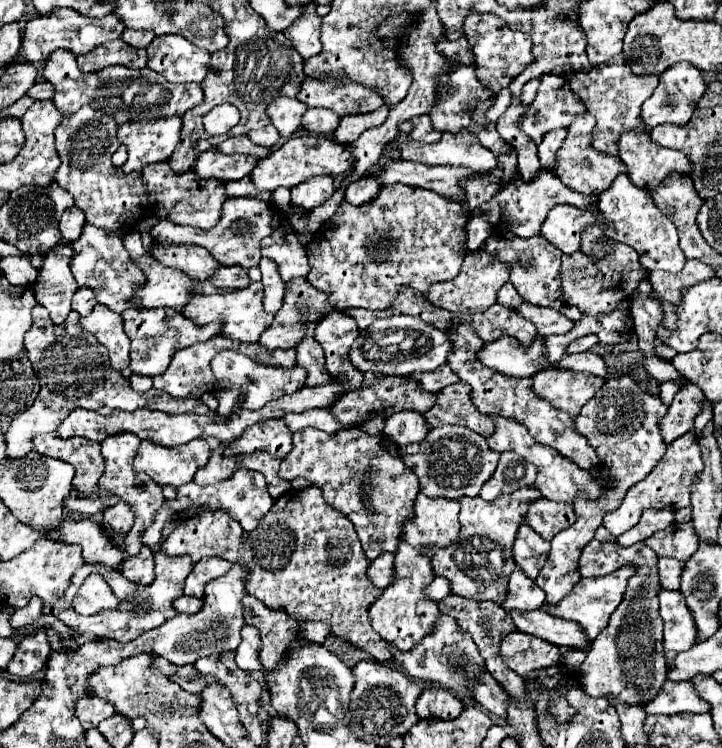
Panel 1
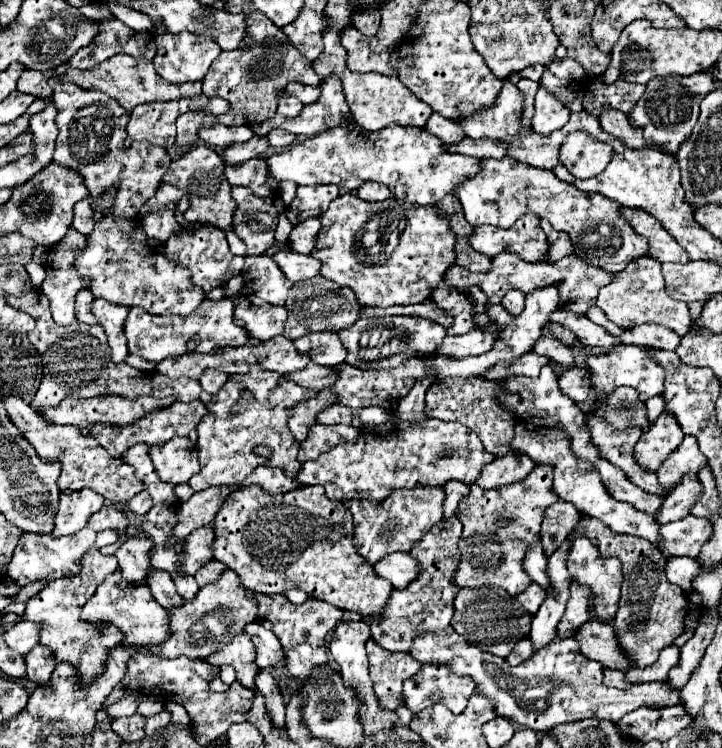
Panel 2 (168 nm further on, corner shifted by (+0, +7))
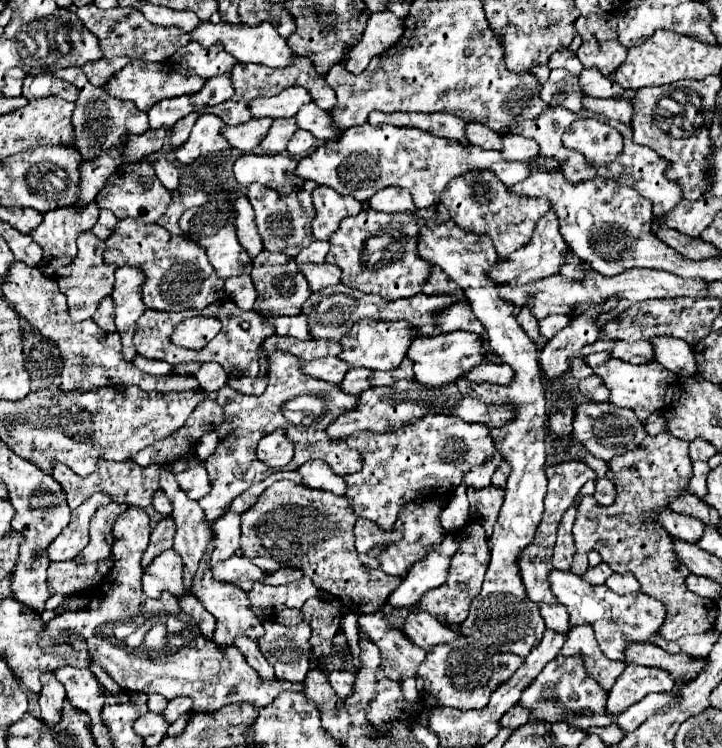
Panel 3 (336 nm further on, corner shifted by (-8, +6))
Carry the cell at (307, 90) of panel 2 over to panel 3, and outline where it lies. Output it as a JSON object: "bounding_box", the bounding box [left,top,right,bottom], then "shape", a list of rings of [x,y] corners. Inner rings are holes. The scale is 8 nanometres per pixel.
{"bounding_box":[250,87,310,119],"shape":[[[292,87],[292,89],[284,89],[282,93],[268,97],[268,99],[254,99],[250,103],[250,113],[256,119],[262,117],[270,117],[270,119],[278,119],[278,117],[294,117],[302,105],[310,103],[310,93],[302,87]]]}

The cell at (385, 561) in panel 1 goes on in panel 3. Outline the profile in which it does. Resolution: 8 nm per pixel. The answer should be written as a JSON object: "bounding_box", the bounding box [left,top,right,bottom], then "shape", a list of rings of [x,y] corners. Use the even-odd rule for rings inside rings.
{"bounding_box":[388,533,458,605],"shape":[[[446,533],[438,547],[428,549],[426,556],[418,565],[414,565],[408,575],[402,579],[400,587],[388,597],[390,605],[416,605],[422,593],[436,589],[438,585],[446,583],[446,573],[450,567],[450,559],[458,551],[458,541],[452,533]]]}

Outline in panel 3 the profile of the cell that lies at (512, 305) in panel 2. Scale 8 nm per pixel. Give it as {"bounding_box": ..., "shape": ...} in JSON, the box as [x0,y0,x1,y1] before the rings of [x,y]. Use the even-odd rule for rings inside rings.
{"bounding_box":[518,307,540,341],"shape":[[[522,307],[522,309],[520,309],[518,323],[520,323],[520,327],[526,331],[526,335],[528,335],[532,341],[538,341],[538,337],[540,337],[538,321],[536,321],[536,317],[530,313],[530,309],[528,309],[528,307]]]}

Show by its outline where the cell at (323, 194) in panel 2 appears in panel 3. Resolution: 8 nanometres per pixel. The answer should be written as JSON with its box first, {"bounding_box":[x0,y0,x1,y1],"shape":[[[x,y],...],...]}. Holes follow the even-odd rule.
{"bounding_box":[312,185,362,241],"shape":[[[320,185],[312,191],[312,197],[316,207],[312,231],[318,241],[328,241],[344,217],[354,217],[362,211],[360,201],[354,201],[354,197],[342,197],[330,187]]]}

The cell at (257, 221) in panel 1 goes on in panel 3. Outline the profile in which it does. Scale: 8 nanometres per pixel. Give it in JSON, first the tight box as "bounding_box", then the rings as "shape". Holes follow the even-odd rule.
{"bounding_box":[246,183,314,257],"shape":[[[254,183],[248,187],[246,195],[254,207],[256,225],[258,225],[262,243],[268,251],[274,251],[274,253],[280,251],[280,253],[286,253],[288,257],[296,257],[304,247],[308,247],[314,241],[314,235],[310,233],[310,221],[314,219],[312,193],[294,191],[290,195],[282,195],[270,187]]]}

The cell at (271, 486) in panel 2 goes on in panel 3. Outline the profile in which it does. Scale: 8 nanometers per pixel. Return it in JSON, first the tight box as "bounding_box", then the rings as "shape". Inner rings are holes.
{"bounding_box":[298,461,346,495],"shape":[[[308,461],[298,469],[298,473],[304,477],[306,487],[332,491],[334,495],[346,493],[346,483],[342,481],[342,477],[338,477],[324,461]]]}

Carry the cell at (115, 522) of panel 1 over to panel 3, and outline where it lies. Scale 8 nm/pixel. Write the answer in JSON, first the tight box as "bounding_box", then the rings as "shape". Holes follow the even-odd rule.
{"bounding_box":[152,491,172,517],"shape":[[[156,491],[156,493],[154,493],[154,503],[152,503],[152,505],[154,505],[154,509],[156,509],[158,513],[162,513],[164,517],[170,515],[172,505],[170,505],[170,499],[168,499],[162,491]]]}

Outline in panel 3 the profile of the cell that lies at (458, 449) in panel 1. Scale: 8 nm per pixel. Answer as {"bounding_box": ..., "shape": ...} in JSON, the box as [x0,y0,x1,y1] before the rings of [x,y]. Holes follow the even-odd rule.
{"bounding_box":[344,415,496,531],"shape":[[[426,415],[414,425],[388,433],[358,431],[346,443],[364,457],[364,467],[344,477],[348,485],[346,497],[358,517],[374,521],[384,531],[394,529],[394,521],[404,503],[420,495],[430,495],[430,491],[440,495],[452,493],[472,467],[486,463],[496,453],[488,427],[466,423],[456,415]]]}

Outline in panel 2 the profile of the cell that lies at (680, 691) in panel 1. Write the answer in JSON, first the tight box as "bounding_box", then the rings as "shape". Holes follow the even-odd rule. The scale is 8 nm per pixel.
{"bounding_box":[410,626,682,732],"shape":[[[450,626],[438,632],[428,632],[418,636],[410,648],[410,654],[420,664],[444,664],[456,676],[472,678],[476,682],[476,694],[486,696],[494,704],[498,716],[508,718],[510,722],[530,728],[534,732],[544,732],[562,722],[572,722],[582,718],[618,722],[624,714],[640,706],[682,704],[680,690],[670,688],[668,682],[634,684],[628,690],[606,688],[602,684],[602,672],[604,672],[602,664],[582,656],[574,640],[554,638],[550,644],[546,644],[546,648],[536,650],[530,660],[510,668],[510,664],[504,658],[498,658],[472,644],[466,644],[464,636]]]}

